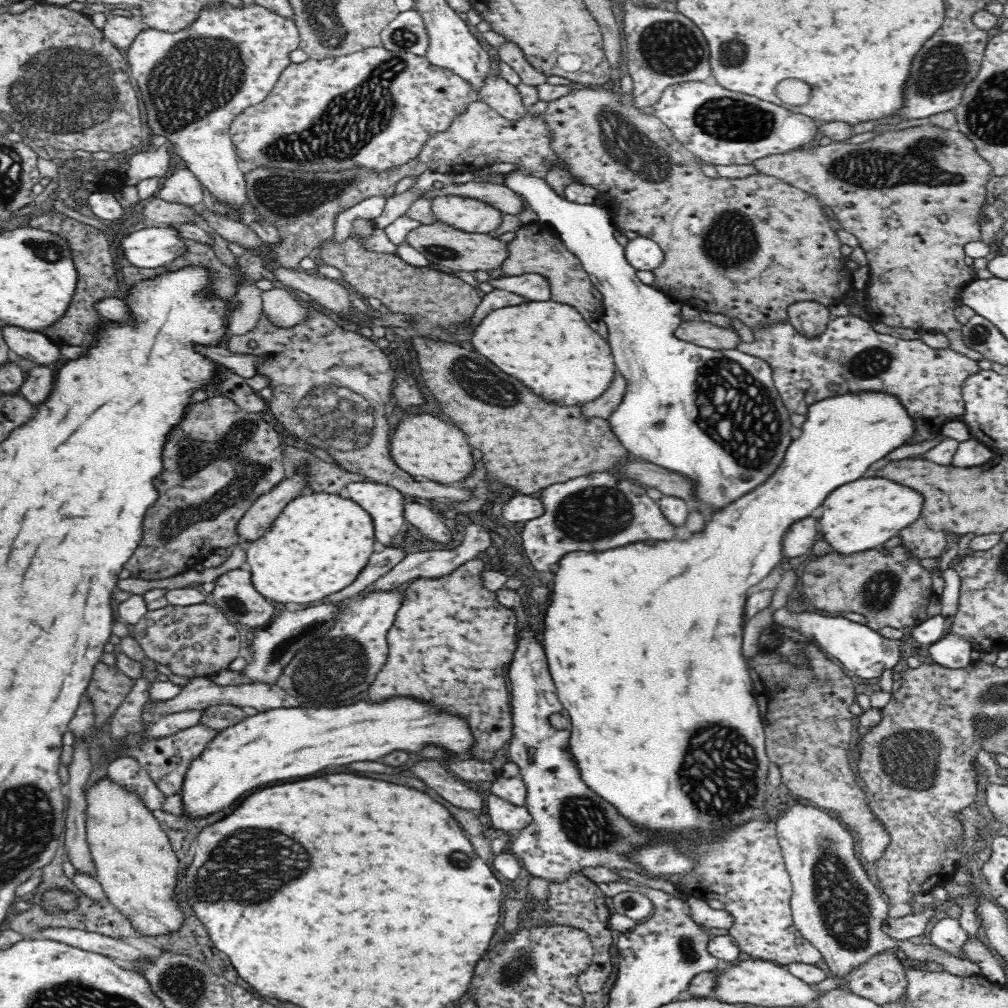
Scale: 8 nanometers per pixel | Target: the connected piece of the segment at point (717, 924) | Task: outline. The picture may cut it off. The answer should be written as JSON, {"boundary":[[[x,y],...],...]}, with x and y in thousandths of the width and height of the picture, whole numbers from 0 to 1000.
{"boundary":[[[683,889],[681,891],[683,899],[685,899],[685,911],[688,917],[692,919],[700,919],[702,923],[712,921],[712,923],[726,923],[728,919],[728,909],[724,909],[726,905],[720,903],[708,903],[702,899],[702,893],[698,891],[690,891],[690,889]]]}

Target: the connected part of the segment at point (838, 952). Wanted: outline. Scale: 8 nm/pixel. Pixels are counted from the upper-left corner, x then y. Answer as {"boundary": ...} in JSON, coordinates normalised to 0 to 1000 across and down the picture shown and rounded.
{"boundary":[[[798,798],[784,800],[780,808],[770,813],[774,843],[778,847],[780,863],[786,871],[786,909],[790,923],[798,933],[808,937],[821,956],[825,970],[839,970],[857,958],[865,948],[879,942],[895,942],[895,948],[905,952],[921,952],[937,958],[937,964],[946,968],[970,968],[974,962],[964,952],[954,952],[929,940],[929,937],[889,935],[877,927],[877,915],[883,911],[883,899],[877,895],[873,881],[859,869],[857,859],[849,851],[847,831],[843,823],[829,812]]]}

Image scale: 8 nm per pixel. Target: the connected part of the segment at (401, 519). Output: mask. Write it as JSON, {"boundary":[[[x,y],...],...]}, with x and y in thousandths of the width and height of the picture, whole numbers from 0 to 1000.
{"boundary":[[[349,478],[343,482],[347,488],[345,494],[357,500],[371,516],[373,524],[373,536],[381,542],[389,540],[389,534],[399,526],[403,520],[401,504],[405,496],[401,490],[389,482],[383,480],[371,480],[371,478]]]}

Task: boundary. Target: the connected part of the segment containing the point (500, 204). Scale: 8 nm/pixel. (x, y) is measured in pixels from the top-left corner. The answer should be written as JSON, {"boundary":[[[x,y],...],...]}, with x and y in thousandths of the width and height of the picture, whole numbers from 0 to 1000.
{"boundary":[[[462,181],[462,183],[440,183],[438,188],[427,188],[419,196],[431,198],[433,194],[464,194],[478,200],[484,200],[486,204],[494,206],[498,212],[510,212],[514,214],[518,210],[518,198],[514,192],[510,192],[506,187],[498,183],[486,183],[486,181]]]}

